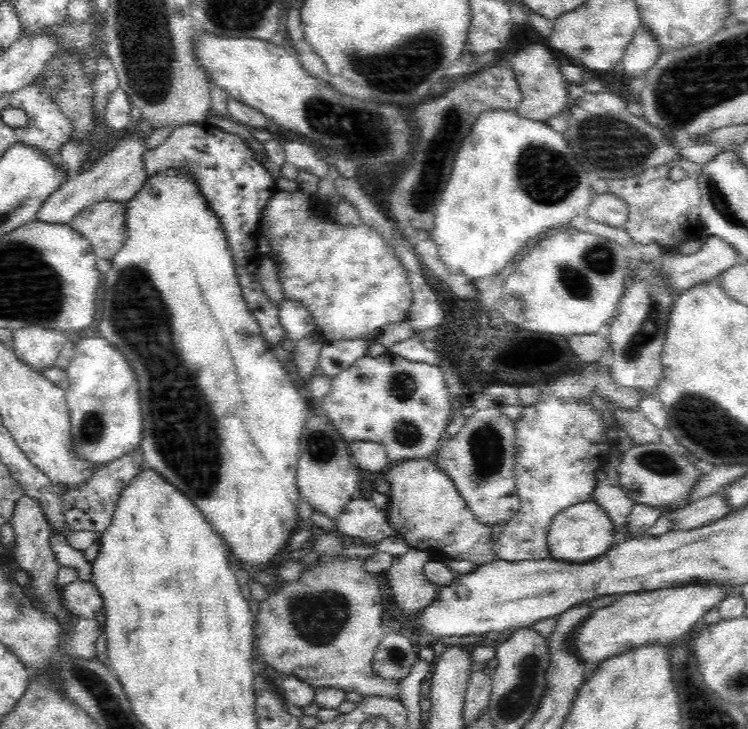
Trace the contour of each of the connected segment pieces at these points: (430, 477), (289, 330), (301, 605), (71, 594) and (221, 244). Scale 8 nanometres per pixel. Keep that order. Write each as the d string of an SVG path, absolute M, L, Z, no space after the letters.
M408 459L395 462L386 475L390 484L388 522L396 536L404 538L410 549L427 550L456 560L468 560L483 565L497 558L492 531L476 520L464 499L460 497L450 476L438 468L437 462Z
M283 299L279 304L279 317L282 327L286 329L286 338L293 342L314 335L317 328L308 308L294 299Z
M330 532L322 533L316 536L316 540L314 540L314 546L316 546L316 550L312 550L317 552L320 556L320 559L317 560L316 565L304 568L302 572L300 572L300 578L296 581L286 582L280 584L276 591L269 592L269 596L260 602L258 602L258 610L259 613L256 615L255 619L255 653L257 654L257 659L262 660L263 662L267 662L272 668L274 668L279 674L282 676L294 675L299 679L302 679L304 682L312 685L315 689L320 687L338 687L344 691L356 691L363 695L367 696L381 696L381 697L390 697L391 699L398 700L398 692L400 692L400 679L386 679L374 669L372 669L372 660L374 658L374 654L376 649L378 648L380 642L382 642L382 638L386 638L385 636L392 630L391 627L382 626L382 597L380 597L380 584L376 579L376 575L370 574L363 565L365 559L355 557L355 556L343 556L340 552L345 549L343 545L343 541L341 539L342 535L335 535Z
M76 579L70 581L62 589L63 608L78 619L94 619L98 611L104 610L102 595L92 580Z
M164 169L147 175L142 188L125 203L125 227L128 231L128 238L124 241L122 248L111 258L110 269L107 273L102 273L98 312L98 316L100 314L102 316L100 316L98 332L102 338L108 340L126 357L128 365L132 366L132 371L136 372L136 378L138 378L144 436L140 445L132 453L138 454L139 452L144 469L154 469L168 483L180 489L195 503L195 506L212 525L213 530L223 538L229 554L240 560L246 572L268 570L266 564L272 564L274 558L284 550L299 522L297 508L301 502L301 495L296 478L301 455L300 436L314 407L308 404L302 394L297 391L288 372L277 360L273 345L264 338L256 317L248 309L238 275L236 275L234 255L228 246L228 237L224 233L220 217L210 209L198 181L192 175L188 175L188 171Z

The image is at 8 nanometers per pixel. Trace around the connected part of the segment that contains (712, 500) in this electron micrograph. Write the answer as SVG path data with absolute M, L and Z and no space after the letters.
M724 494L713 496L688 504L684 508L668 513L672 526L670 531L685 531L715 523L731 512Z

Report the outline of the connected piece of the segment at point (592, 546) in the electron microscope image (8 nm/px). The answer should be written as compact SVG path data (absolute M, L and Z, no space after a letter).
M587 501L574 504L555 515L549 524L547 547L552 559L569 563L587 563L604 554L619 539L613 520L606 509L600 507L596 501Z

